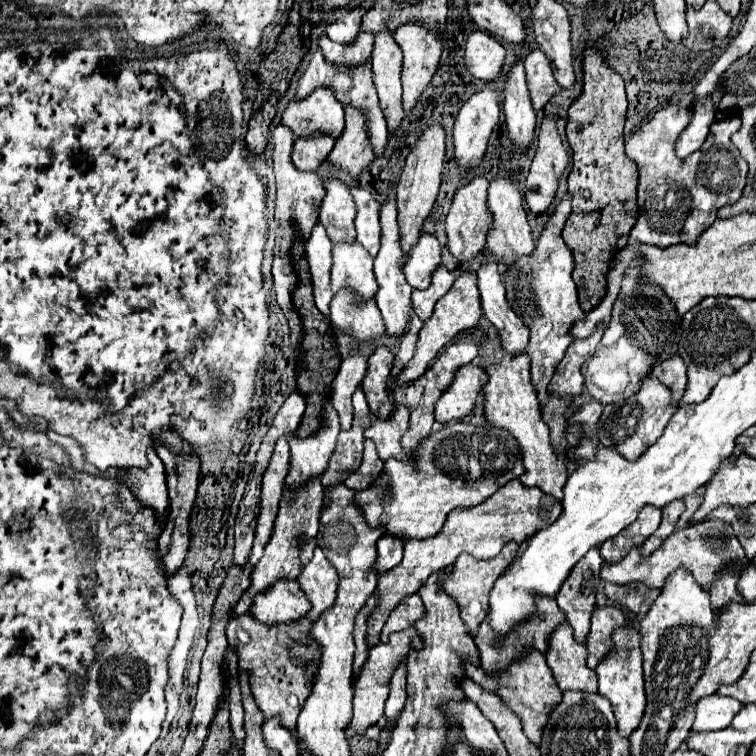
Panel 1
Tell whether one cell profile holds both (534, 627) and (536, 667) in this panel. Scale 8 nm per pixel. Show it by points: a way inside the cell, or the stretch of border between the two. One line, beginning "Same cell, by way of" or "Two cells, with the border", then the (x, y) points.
Two cells, with the border (509, 667), (513, 660), (520, 659), (521, 656), (526, 655), (532, 649), (537, 649), (542, 652), (542, 655), (546, 655)

